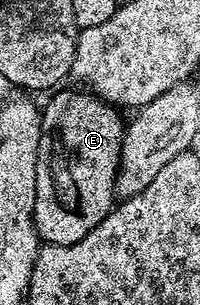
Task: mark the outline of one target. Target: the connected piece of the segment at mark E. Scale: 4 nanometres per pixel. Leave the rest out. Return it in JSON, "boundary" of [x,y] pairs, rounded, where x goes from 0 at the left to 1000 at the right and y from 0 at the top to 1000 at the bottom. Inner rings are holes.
{"boundary":[[[415,292],[315,295],[280,295],[205,364],[215,446],[165,659],[175,757],[220,800],[260,810],[405,790],[565,685],[565,603],[625,426],[625,390],[560,341]]]}

